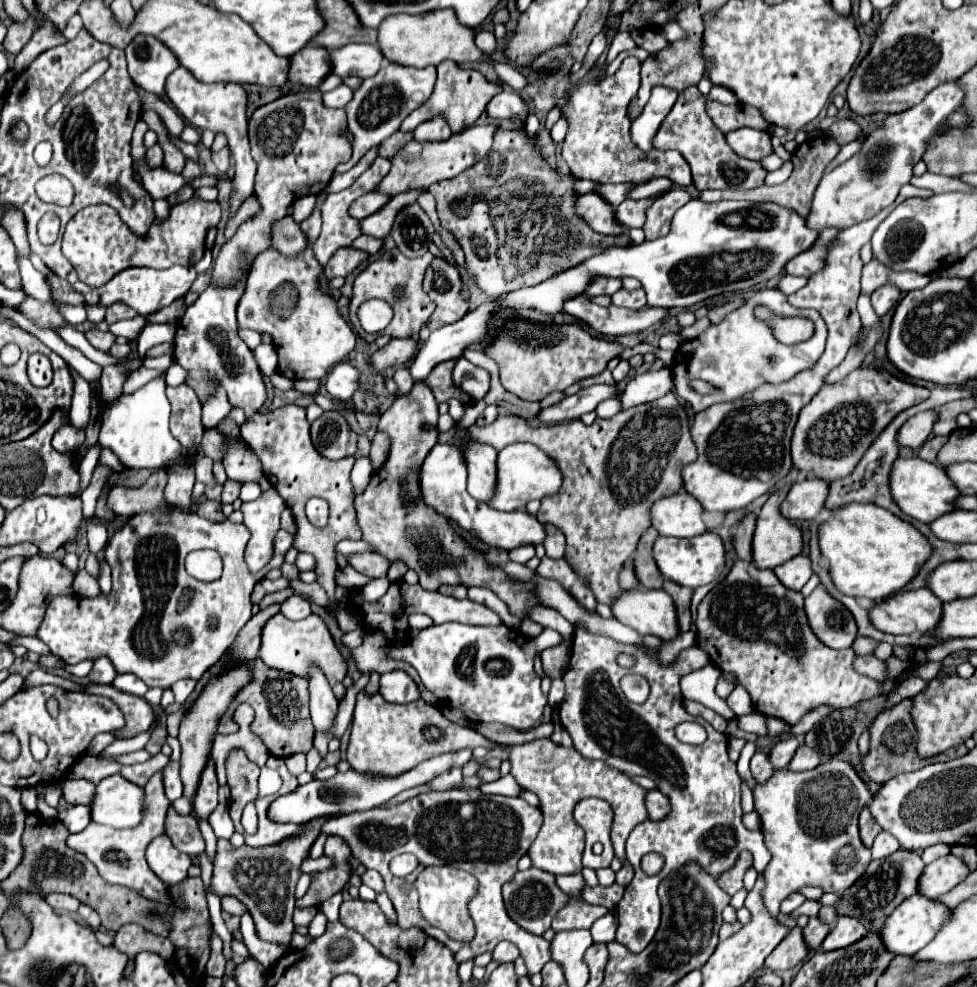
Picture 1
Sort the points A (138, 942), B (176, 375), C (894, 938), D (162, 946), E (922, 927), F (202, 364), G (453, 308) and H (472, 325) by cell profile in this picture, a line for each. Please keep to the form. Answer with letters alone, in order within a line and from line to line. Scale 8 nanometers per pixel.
A D
B
C E
F
G
H

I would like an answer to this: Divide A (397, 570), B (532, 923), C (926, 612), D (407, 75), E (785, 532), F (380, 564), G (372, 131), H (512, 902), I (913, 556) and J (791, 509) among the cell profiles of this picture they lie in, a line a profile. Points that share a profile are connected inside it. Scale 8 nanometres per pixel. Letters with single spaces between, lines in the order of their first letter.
A
B H
C
D G
E
F
I
J

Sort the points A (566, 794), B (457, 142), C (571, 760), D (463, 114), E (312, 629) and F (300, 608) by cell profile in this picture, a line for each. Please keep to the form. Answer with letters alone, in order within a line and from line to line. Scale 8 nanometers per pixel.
A C
B
D
E
F

